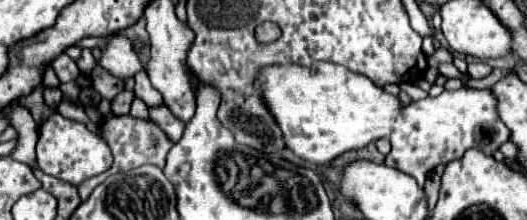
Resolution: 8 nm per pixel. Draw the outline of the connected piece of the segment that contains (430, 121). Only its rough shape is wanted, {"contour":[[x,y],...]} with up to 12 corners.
{"contour":[[462,87],[402,107],[386,165],[424,185],[508,129],[492,93]]}

